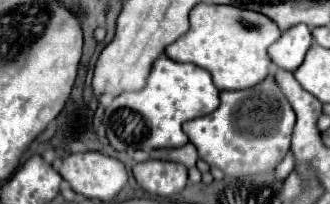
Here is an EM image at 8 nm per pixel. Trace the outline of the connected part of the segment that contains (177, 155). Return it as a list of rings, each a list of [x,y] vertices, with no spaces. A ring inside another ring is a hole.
[[[187,143],[179,149],[155,149],[155,151],[151,151],[151,157],[153,159],[177,161],[177,163],[183,163],[189,169],[189,167],[195,167],[195,163],[197,163],[197,149],[191,143]]]

